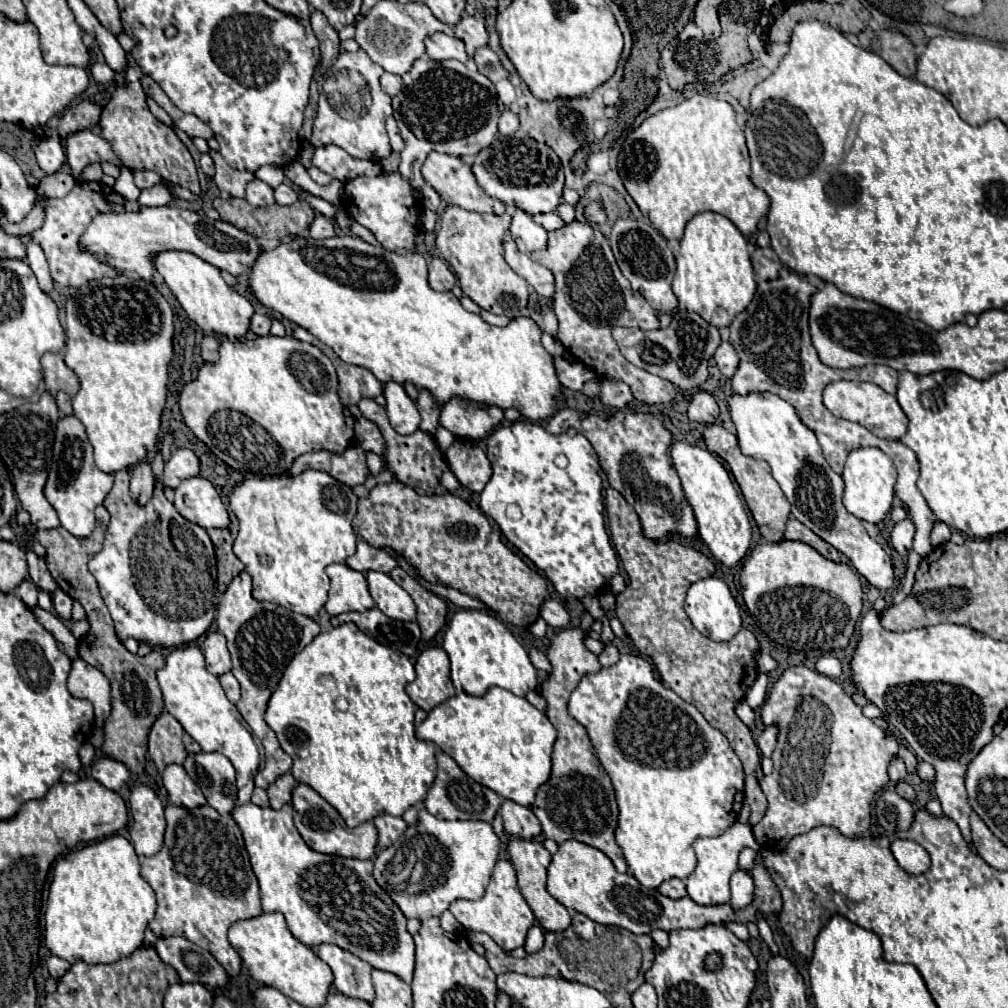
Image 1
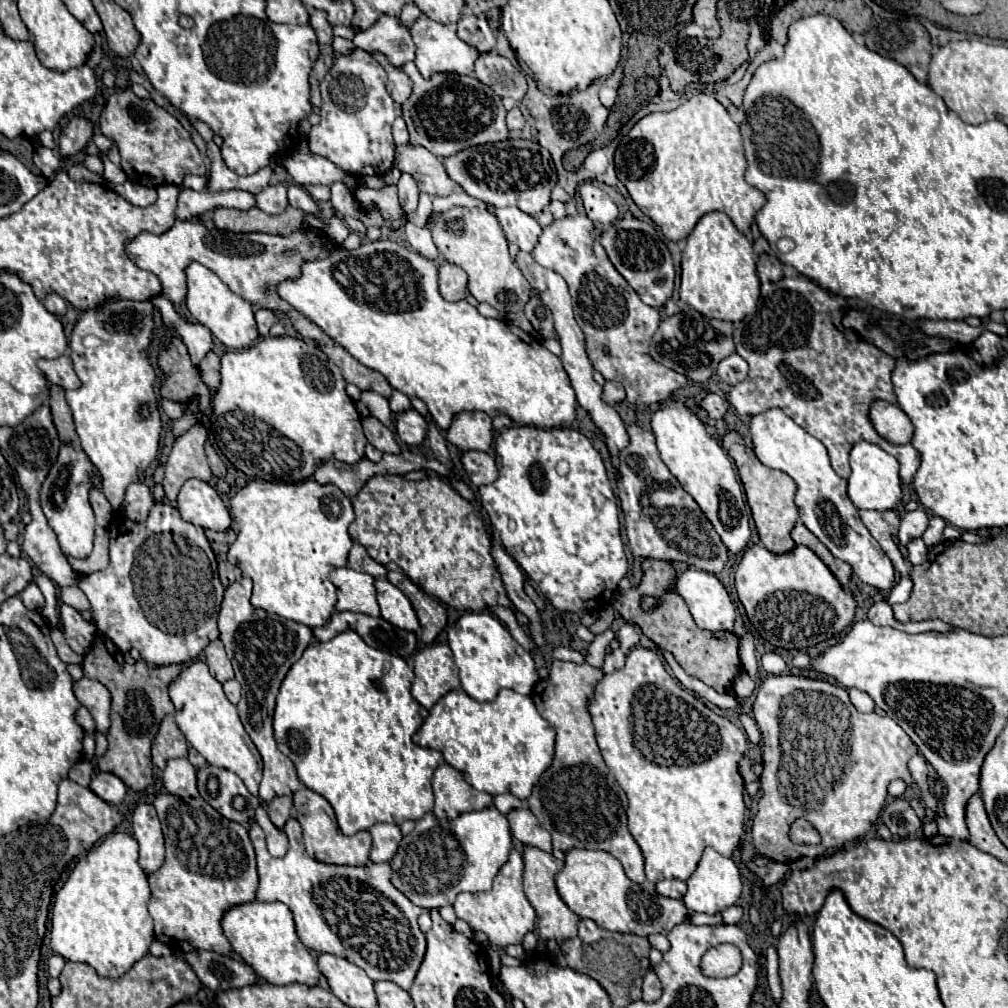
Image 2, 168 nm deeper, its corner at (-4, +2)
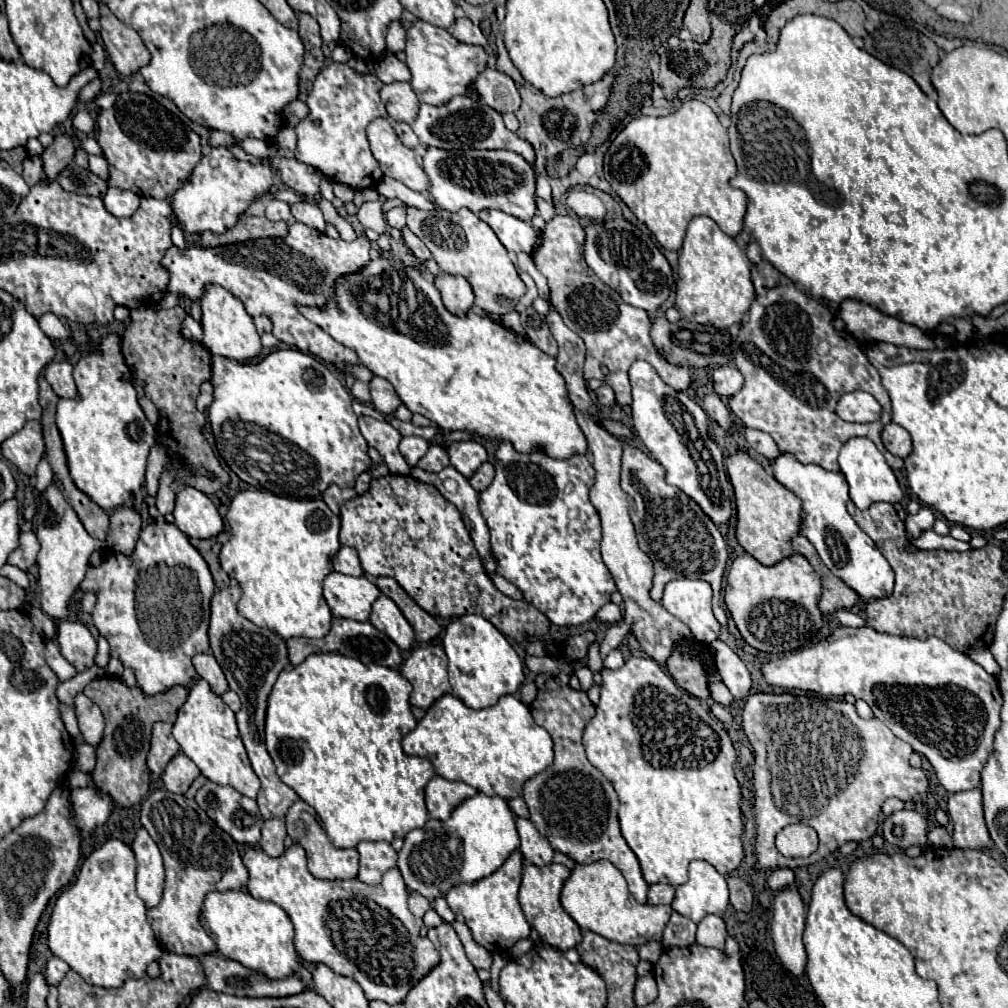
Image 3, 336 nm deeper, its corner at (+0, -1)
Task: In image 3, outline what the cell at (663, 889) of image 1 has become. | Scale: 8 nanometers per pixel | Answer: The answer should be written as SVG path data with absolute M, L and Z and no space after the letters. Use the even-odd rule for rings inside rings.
M656 883L656 885L650 885L648 887L648 903L650 905L670 905L674 899L674 887L672 885L662 885L662 883Z

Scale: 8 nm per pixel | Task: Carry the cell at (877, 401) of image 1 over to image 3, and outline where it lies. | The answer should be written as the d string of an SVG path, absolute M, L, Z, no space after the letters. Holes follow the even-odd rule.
M888 423L884 427L882 441L884 441L884 447L896 457L906 459L908 453L912 453L912 437L910 437L910 433L906 429L902 429L900 425L896 425L896 423Z

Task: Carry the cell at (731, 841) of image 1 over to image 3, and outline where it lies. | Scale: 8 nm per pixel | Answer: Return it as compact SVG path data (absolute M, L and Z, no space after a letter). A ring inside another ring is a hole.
M692 861L688 865L688 877L690 877L688 883L676 887L676 897L670 903L670 907L676 913L692 919L694 923L700 923L710 913L712 915L722 915L726 911L726 907L728 907L728 885L726 885L726 877L722 873L718 873L706 861Z

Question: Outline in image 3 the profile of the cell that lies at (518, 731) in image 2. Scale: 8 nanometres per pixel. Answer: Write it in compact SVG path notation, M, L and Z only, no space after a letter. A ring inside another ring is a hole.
M444 695L426 711L426 715L418 721L416 729L402 739L402 749L406 755L428 757L436 769L436 775L444 779L462 781L480 793L500 795L504 799L520 797L524 783L536 773L542 773L552 763L554 755L548 731L538 727L530 715L530 709L512 695L504 695L496 705L478 711L466 707L454 695Z

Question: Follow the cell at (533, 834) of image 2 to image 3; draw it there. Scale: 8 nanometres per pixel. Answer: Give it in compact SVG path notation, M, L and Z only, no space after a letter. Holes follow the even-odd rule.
M516 819L516 827L518 827L518 835L520 835L520 851L526 857L528 863L532 865L550 865L552 857L554 857L554 849L548 843L548 839L544 835L538 833L538 829L532 825L532 821L528 819Z

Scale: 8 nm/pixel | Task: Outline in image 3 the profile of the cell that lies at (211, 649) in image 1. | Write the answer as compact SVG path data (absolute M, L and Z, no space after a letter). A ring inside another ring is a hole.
M200 653L196 657L192 657L192 665L198 673L200 679L208 681L210 689L216 693L216 695L224 695L228 691L228 683L226 683L226 677L220 669L220 665L216 663L216 659L212 655L206 655L206 653Z

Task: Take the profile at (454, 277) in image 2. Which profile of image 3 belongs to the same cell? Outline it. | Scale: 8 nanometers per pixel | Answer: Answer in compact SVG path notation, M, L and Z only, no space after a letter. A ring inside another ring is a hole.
M460 275L436 277L436 287L442 293L446 309L458 317L464 317L474 305L474 291L470 283Z

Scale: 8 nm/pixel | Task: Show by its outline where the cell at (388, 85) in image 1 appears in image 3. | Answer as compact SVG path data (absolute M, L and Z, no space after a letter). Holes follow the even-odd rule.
M390 83L380 89L380 97L384 101L386 113L394 121L412 123L416 119L420 101L416 99L410 83Z

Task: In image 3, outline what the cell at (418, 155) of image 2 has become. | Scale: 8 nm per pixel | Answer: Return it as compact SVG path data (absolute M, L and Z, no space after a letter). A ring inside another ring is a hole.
M378 117L368 125L368 143L386 177L402 181L412 191L428 189L428 177L416 151L404 147L388 117Z

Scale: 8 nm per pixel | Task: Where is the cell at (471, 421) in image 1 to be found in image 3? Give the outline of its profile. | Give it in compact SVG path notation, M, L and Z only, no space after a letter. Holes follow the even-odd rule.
M456 441L448 447L448 455L452 467L458 469L468 479L488 459L486 449L476 441Z

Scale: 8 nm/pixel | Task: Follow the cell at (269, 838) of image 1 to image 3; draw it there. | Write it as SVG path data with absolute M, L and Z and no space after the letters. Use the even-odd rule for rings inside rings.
M292 845L284 851L284 855L272 859L258 847L246 847L246 853L242 857L244 865L248 867L248 893L256 899L272 901L280 905L296 931L294 947L296 953L308 961L308 963L324 963L334 973L352 977L362 991L366 993L366 999L378 999L388 1005L402 1003L406 993L424 977L428 975L438 963L440 955L430 943L428 937L420 937L422 919L414 917L408 911L406 903L406 885L400 875L400 871L394 867L388 873L384 873L384 879L380 885L364 885L358 879L350 881L320 881L310 875L306 869L306 853L300 845Z

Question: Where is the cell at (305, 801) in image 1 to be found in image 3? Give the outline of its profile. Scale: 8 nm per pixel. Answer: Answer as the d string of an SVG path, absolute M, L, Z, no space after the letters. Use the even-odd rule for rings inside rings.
M298 799L286 813L286 829L288 835L294 843L298 843L300 847L304 847L306 857L308 857L308 871L316 877L316 879L324 879L324 881L334 881L334 879L354 879L358 875L358 853L356 849L336 849L328 835L324 833L324 829L320 827L316 815L312 811L306 811L308 805Z

